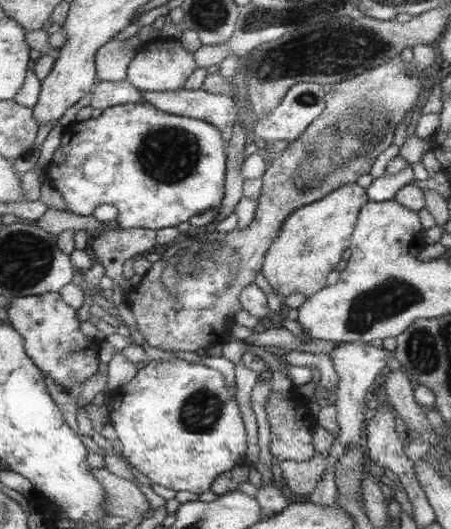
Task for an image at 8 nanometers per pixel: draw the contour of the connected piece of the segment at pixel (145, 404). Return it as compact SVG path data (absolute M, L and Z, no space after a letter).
M180 358L165 361L152 360L145 368L139 369L138 373L127 385L117 387L110 392L112 400L114 401L110 408L110 417L112 418L110 423L114 426L117 433L116 445L127 458L127 461L152 481L152 483L176 492L189 491L190 493L199 495L210 491L212 482L216 479L217 475L228 471L231 467L240 466L240 463L242 463L242 455L244 455L244 451L246 451L246 431L244 431L244 423L242 423L242 417L240 417L238 405L236 405L236 401L232 401L232 395L230 395L230 392L226 389L224 377L222 377L222 373L219 371L207 365L191 363Z

